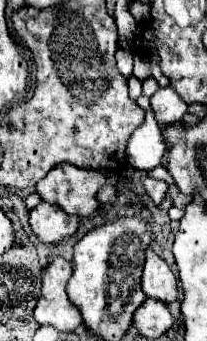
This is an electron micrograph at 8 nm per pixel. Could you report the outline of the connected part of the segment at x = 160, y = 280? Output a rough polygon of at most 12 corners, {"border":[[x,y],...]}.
{"border":[[151,248],[143,292],[165,304],[177,300],[177,278]]}

